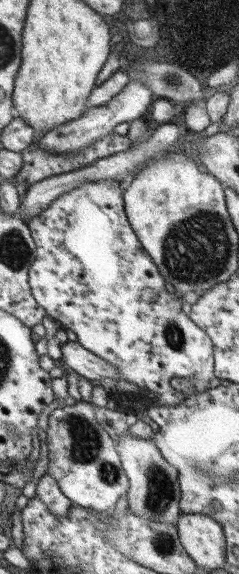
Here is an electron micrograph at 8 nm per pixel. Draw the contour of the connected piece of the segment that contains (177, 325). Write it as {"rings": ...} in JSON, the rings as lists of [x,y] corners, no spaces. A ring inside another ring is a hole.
{"rings":[[[105,178],[104,180],[97,180],[96,182],[85,182],[79,188],[75,188],[66,194],[54,200],[51,205],[38,216],[29,219],[28,228],[31,230],[32,238],[34,239],[35,259],[30,265],[29,270],[29,285],[36,299],[36,302],[46,309],[48,315],[54,318],[58,324],[63,328],[71,328],[77,336],[77,341],[85,346],[88,350],[93,351],[100,358],[106,359],[113,363],[118,368],[118,373],[122,375],[122,379],[130,383],[134,383],[140,387],[138,393],[118,393],[113,391],[110,397],[117,400],[118,404],[122,406],[122,411],[126,413],[135,414],[136,411],[147,413],[148,408],[157,405],[177,406],[185,401],[186,396],[178,390],[174,390],[170,385],[172,378],[190,378],[191,384],[194,385],[196,391],[204,392],[210,389],[210,380],[215,378],[214,371],[216,369],[216,352],[212,352],[212,339],[206,336],[207,331],[203,327],[199,327],[193,319],[188,318],[182,308],[180,308],[180,300],[174,296],[173,290],[168,294],[165,277],[161,274],[160,268],[150,258],[150,254],[142,248],[140,239],[132,232],[126,214],[124,214],[124,200],[122,200],[122,190],[120,190],[119,182]]]}

